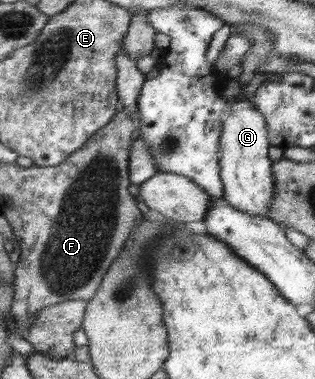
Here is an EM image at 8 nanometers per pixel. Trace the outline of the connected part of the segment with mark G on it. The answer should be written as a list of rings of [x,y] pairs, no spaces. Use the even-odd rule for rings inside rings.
[[[248,94],[229,103],[229,115],[224,119],[221,136],[221,178],[226,194],[223,197],[232,206],[258,216],[267,216],[273,201],[276,180],[271,159],[271,138],[267,116],[256,106]]]

